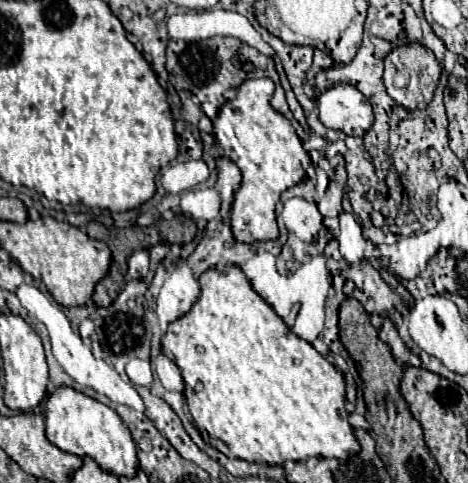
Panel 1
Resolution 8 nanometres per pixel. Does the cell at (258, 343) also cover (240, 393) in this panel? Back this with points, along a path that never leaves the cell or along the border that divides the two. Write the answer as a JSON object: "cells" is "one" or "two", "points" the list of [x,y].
{"cells":"one","points":[[244,368]]}

